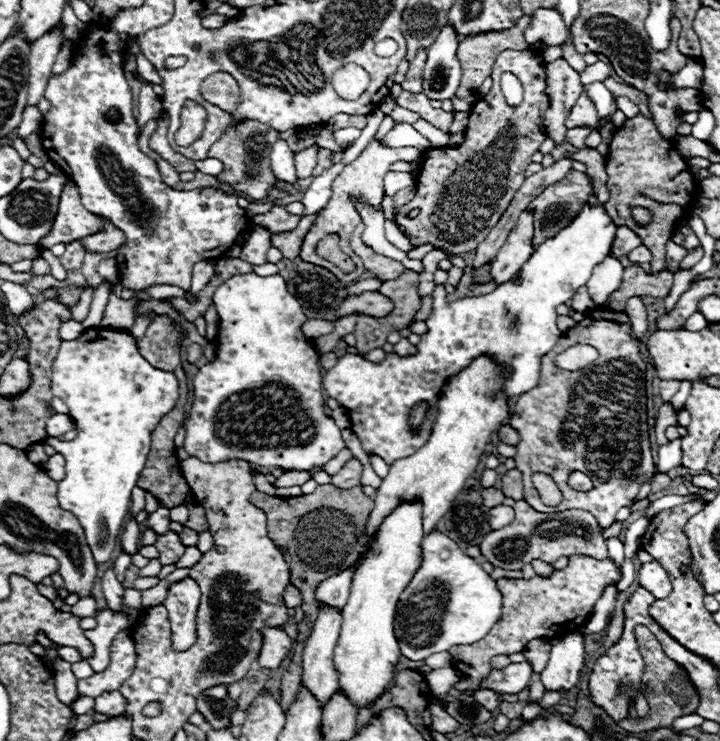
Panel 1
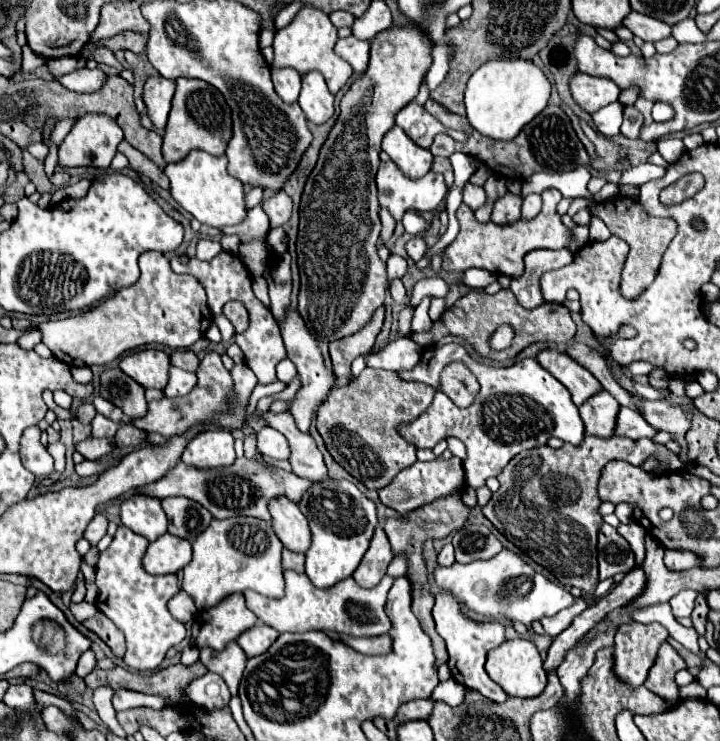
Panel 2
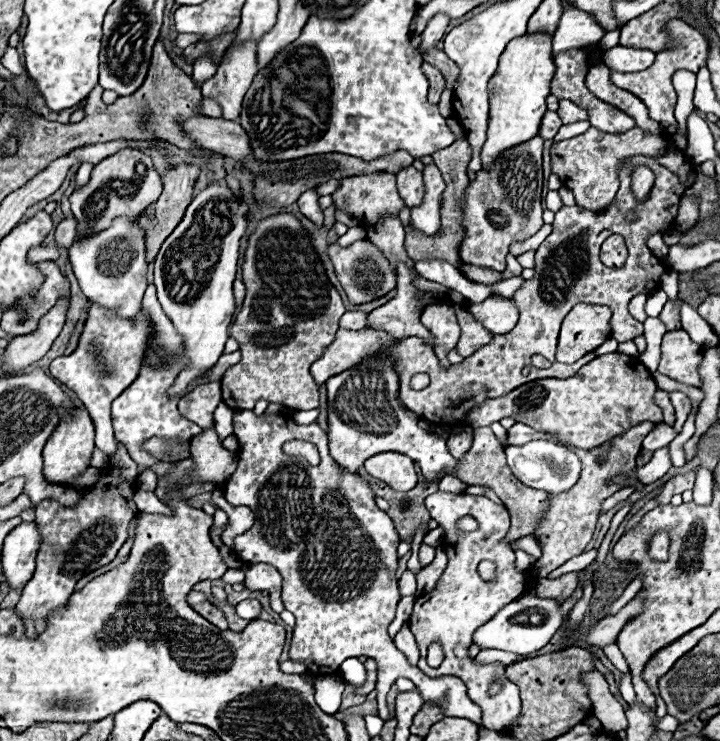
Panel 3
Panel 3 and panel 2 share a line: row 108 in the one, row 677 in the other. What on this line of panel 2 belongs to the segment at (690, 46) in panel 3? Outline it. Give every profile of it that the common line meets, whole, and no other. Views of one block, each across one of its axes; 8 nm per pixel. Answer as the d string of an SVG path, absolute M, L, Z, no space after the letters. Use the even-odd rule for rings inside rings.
M662 644L660 650L658 650L658 658L656 658L656 664L652 666L644 686L658 694L660 698L664 698L666 702L674 704L678 700L678 686L674 682L674 674L678 670L686 668L684 660L678 656L678 652L670 646L670 644Z

